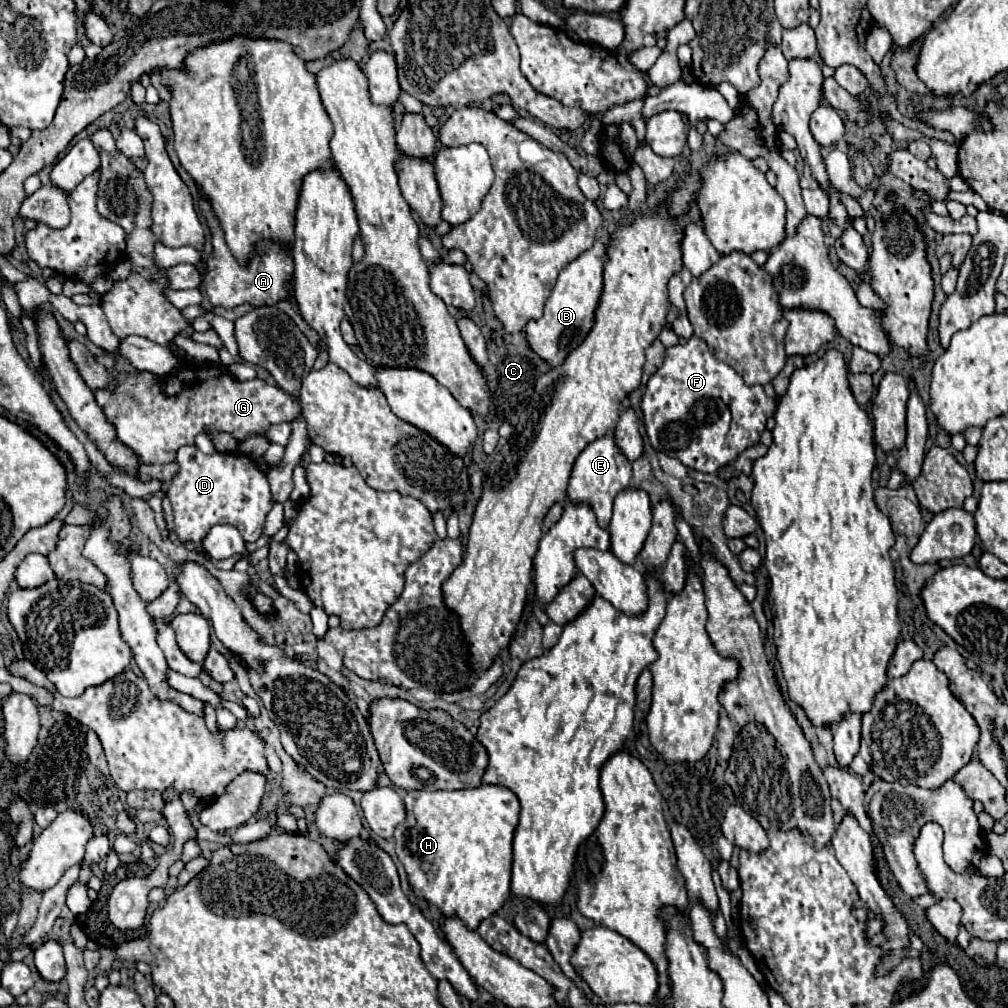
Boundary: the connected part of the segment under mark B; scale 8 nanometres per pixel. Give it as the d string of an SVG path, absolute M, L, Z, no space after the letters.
M597 241L589 251L585 251L581 257L577 257L559 273L557 283L545 301L543 317L531 319L527 323L525 327L527 343L551 367L561 365L565 361L565 355L569 355L569 351L573 351L573 347L577 347L589 333L589 327L593 325L593 311L597 309L597 299L601 295L603 265L605 265L605 245Z

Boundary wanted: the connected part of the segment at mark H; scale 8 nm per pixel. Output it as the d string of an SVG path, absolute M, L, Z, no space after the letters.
M483 783L481 787L461 789L461 791L407 791L403 801L407 807L407 819L403 823L399 823L395 829L395 851L397 851L397 857L407 871L409 885L411 885L413 893L417 897L425 899L429 905L435 905L445 917L459 917L467 925L467 929L475 931L483 919L495 915L503 907L503 903L509 899L511 863L513 863L513 835L515 835L515 827L519 823L519 799L517 799L517 795L513 795L513 791L509 791L507 787Z

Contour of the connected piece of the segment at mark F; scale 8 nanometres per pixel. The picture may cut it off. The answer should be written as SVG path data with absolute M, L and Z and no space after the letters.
M695 335L687 343L667 349L663 365L649 377L641 399L643 425L651 447L701 473L717 471L745 447L759 443L767 421L765 409L775 407L775 399L767 397L761 385L745 385L737 371L719 361Z

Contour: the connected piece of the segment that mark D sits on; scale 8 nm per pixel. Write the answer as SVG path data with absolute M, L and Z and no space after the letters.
M181 447L177 451L177 463L181 471L171 481L167 497L173 507L175 533L179 539L199 543L215 523L235 525L245 541L257 541L263 535L273 497L265 473L247 455L205 455L197 447Z

